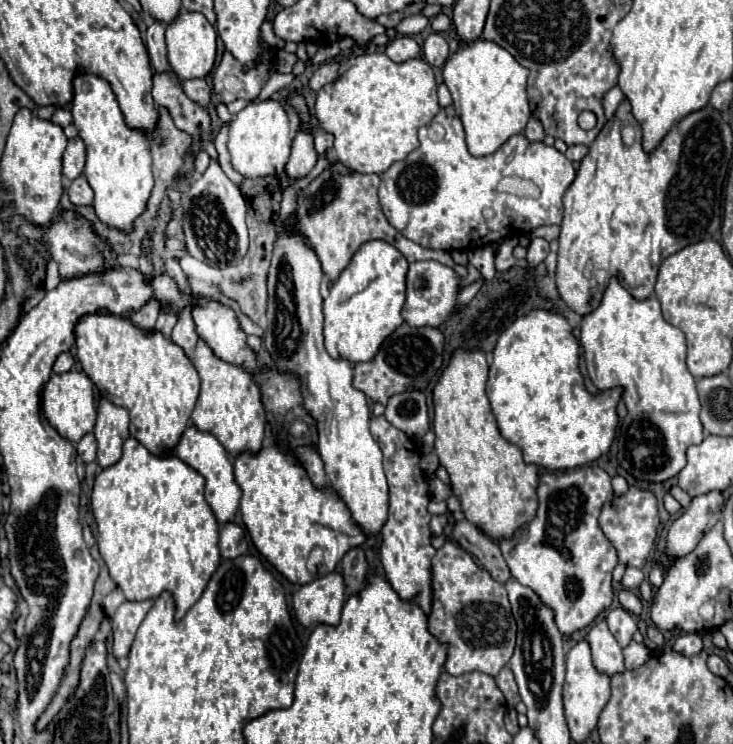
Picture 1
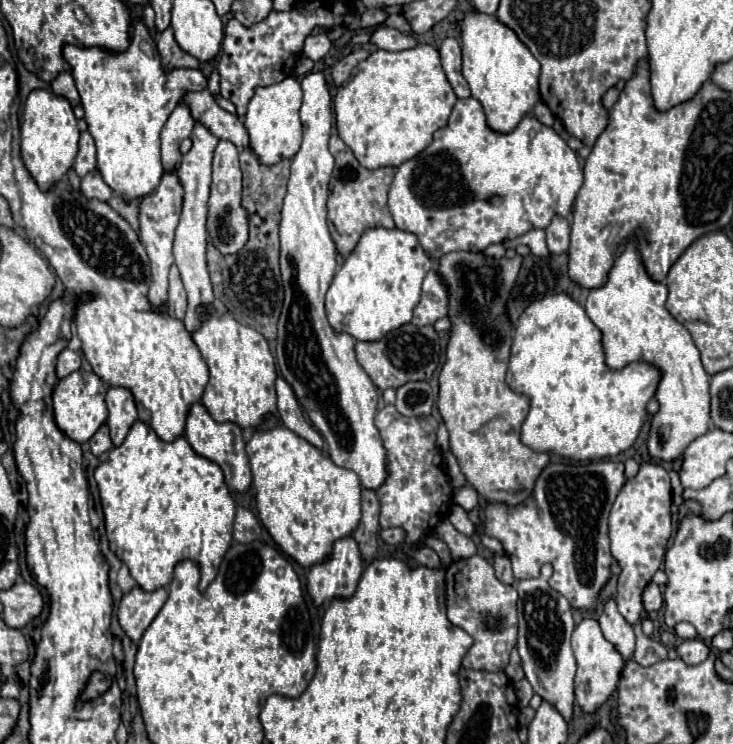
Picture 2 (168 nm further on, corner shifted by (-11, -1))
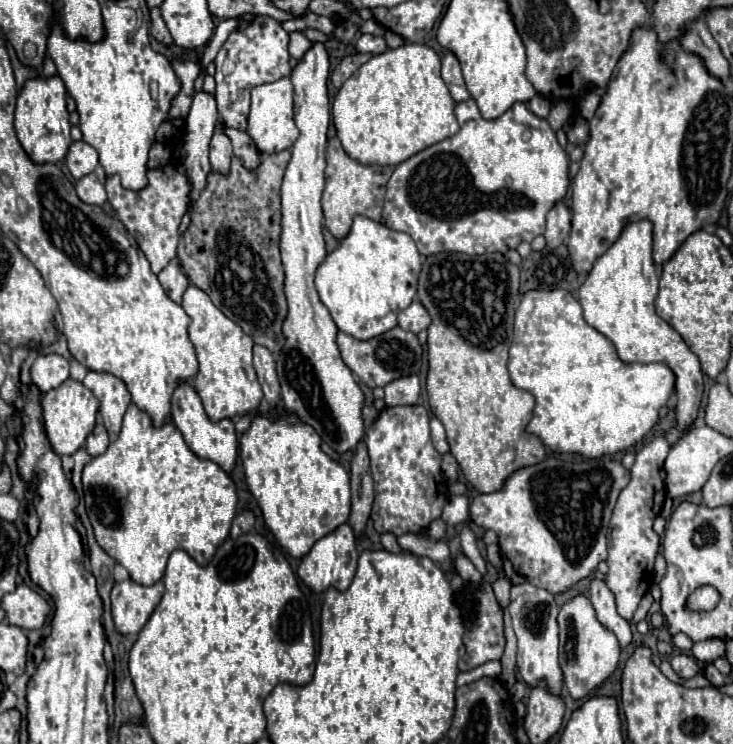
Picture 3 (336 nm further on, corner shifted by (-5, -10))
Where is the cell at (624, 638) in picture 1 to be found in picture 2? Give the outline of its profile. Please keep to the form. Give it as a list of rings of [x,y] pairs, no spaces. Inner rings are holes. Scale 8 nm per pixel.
[[[646,463],[640,467],[634,479],[624,483],[610,511],[608,523],[610,523],[612,555],[622,569],[618,577],[616,603],[618,603],[618,611],[630,625],[638,623],[640,613],[644,609],[642,591],[664,563],[668,539],[672,535],[670,505],[672,505],[672,493],[670,493],[668,473],[664,471],[664,467],[656,463]]]

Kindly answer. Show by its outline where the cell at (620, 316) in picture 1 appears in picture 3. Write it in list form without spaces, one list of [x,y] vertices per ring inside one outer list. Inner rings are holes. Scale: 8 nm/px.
[[[638,220],[628,222],[620,238],[594,262],[586,282],[580,286],[580,304],[584,308],[584,320],[614,342],[618,356],[624,362],[664,362],[676,372],[676,418],[678,426],[686,430],[686,426],[696,420],[700,408],[700,396],[704,392],[702,370],[698,356],[686,346],[682,336],[654,312],[657,294],[658,274],[652,260],[652,222]]]

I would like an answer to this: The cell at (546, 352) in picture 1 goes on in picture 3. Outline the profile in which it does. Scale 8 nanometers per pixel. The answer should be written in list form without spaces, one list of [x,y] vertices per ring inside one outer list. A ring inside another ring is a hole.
[[[556,288],[556,290],[528,290],[524,296],[522,296],[522,302],[520,306],[516,308],[516,320],[514,320],[514,340],[512,340],[512,346],[510,346],[510,358],[508,358],[508,372],[510,372],[510,378],[514,382],[516,388],[522,388],[522,390],[528,390],[530,394],[534,394],[536,398],[536,408],[534,408],[534,418],[530,420],[528,424],[528,432],[536,434],[544,446],[548,446],[550,450],[554,452],[578,452],[586,458],[600,458],[600,456],[606,456],[606,454],[618,454],[618,452],[624,452],[628,450],[630,446],[634,446],[636,442],[640,442],[650,430],[652,426],[656,424],[658,420],[658,412],[660,408],[670,400],[670,396],[674,394],[674,372],[670,370],[670,366],[666,364],[638,364],[638,362],[622,362],[618,358],[618,352],[614,348],[614,344],[602,336],[598,330],[594,330],[582,316],[582,306],[580,302],[568,292],[568,290],[562,290],[562,288]]]

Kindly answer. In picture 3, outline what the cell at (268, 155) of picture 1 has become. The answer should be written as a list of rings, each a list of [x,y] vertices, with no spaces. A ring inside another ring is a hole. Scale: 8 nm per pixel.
[[[280,78],[252,90],[252,108],[248,116],[248,134],[256,142],[260,152],[272,154],[280,150],[290,150],[298,138],[298,128],[294,124],[292,112],[292,82],[290,78]]]

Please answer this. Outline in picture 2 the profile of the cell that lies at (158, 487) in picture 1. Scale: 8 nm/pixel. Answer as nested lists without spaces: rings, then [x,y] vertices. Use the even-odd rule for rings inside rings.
[[[136,421],[120,447],[110,451],[106,463],[96,467],[94,479],[98,483],[106,533],[110,539],[110,551],[130,569],[130,575],[142,589],[160,589],[172,581],[174,567],[180,561],[194,561],[200,569],[200,593],[216,579],[218,567],[224,553],[232,545],[232,525],[234,525],[234,499],[224,483],[222,469],[200,455],[188,445],[184,437],[178,437],[172,443],[164,443],[158,435],[144,423]]]

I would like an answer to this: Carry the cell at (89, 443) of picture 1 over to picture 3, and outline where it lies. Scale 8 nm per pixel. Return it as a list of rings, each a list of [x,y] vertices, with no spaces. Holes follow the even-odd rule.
[[[98,420],[94,430],[90,432],[90,436],[86,438],[86,450],[88,450],[90,456],[98,456],[98,454],[102,454],[102,450],[106,450],[108,442],[110,442],[108,432],[106,432],[104,424]]]

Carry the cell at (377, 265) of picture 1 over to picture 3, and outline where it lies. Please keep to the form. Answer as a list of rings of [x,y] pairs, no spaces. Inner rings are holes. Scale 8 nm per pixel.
[[[358,214],[348,236],[318,266],[316,290],[338,330],[358,340],[370,340],[398,324],[396,308],[406,308],[414,300],[420,268],[420,254],[408,234],[390,230],[384,222]]]

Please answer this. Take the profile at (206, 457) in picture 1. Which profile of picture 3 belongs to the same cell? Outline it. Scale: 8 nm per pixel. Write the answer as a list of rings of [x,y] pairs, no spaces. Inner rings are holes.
[[[188,380],[178,384],[172,394],[172,420],[182,430],[182,436],[186,438],[186,444],[190,446],[190,450],[194,450],[194,454],[198,454],[200,458],[210,458],[212,462],[218,462],[218,466],[222,466],[226,472],[232,472],[236,464],[236,452],[238,452],[234,422],[228,418],[220,422],[212,422],[204,412],[198,392]]]

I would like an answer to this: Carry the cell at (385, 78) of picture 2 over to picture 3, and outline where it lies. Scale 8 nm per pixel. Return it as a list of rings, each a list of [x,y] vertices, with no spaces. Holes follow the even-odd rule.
[[[406,42],[404,46],[376,54],[366,64],[362,64],[358,72],[354,72],[338,90],[332,104],[332,116],[338,138],[348,156],[360,164],[396,166],[416,152],[442,142],[460,130],[454,116],[454,104],[456,102],[440,78],[440,56],[426,44]]]

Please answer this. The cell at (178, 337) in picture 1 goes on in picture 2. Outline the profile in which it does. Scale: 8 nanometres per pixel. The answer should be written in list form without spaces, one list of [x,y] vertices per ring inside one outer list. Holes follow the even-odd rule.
[[[200,123],[194,125],[192,131],[192,149],[182,157],[182,165],[176,171],[180,177],[180,185],[184,185],[184,203],[182,203],[182,213],[180,213],[180,223],[176,227],[176,239],[174,239],[174,259],[176,267],[180,269],[182,283],[188,293],[188,311],[184,317],[184,327],[188,333],[196,331],[196,325],[200,325],[200,305],[212,305],[214,303],[214,293],[212,293],[212,283],[208,277],[206,269],[206,247],[208,247],[208,235],[206,235],[206,201],[210,195],[210,173],[212,173],[212,153],[218,145],[218,139]]]

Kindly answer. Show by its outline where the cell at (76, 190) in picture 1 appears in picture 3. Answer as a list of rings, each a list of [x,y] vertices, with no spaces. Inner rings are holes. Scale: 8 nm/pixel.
[[[88,174],[84,178],[80,178],[76,182],[76,192],[78,192],[78,198],[86,204],[96,204],[96,206],[102,206],[106,202],[106,190],[104,186],[98,182],[96,174]]]

